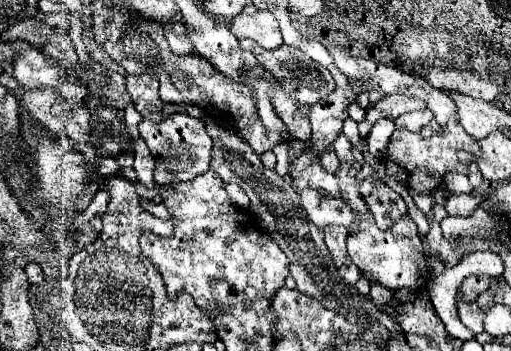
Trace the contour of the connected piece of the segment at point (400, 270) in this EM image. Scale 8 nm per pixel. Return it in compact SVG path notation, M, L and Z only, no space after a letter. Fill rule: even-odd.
M340 135L338 141L332 143L332 149L336 151L338 159L340 159L340 171L336 173L338 183L340 183L340 197L344 197L344 201L348 203L348 207L352 207L352 211L356 213L356 217L360 219L356 231L352 231L350 239L348 239L348 255L352 259L352 263L364 271L370 273L380 285L392 290L398 291L399 289L406 288L411 291L422 290L426 287L431 278L430 271L427 268L427 260L422 249L422 241L416 229L416 223L408 217L398 219L390 229L380 231L374 223L372 213L368 211L368 205L362 201L362 195L358 193L358 183L356 179L350 175L352 167L356 163L354 155L352 155L352 143ZM380 255L382 261L380 261Z

